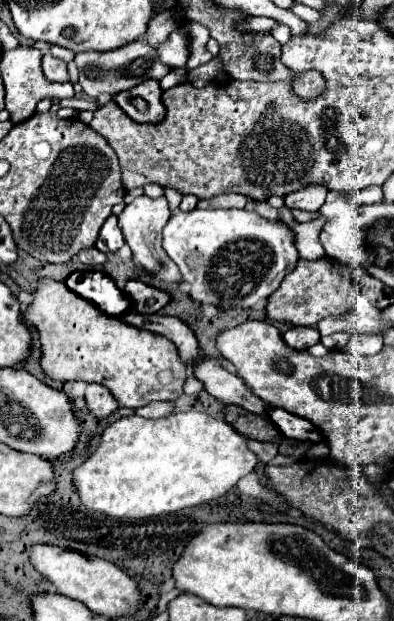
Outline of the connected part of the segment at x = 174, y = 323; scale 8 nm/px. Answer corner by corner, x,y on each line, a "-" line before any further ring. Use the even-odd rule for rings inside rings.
132,310
132,314
124,314
122,320
126,320
128,324
132,324
136,328
144,328
144,330
150,330
154,334
160,334
160,336
172,340
186,366
192,366
192,362
198,362
200,358
204,358
196,334
180,318
158,316
158,314
148,316
148,314
140,314
140,312

